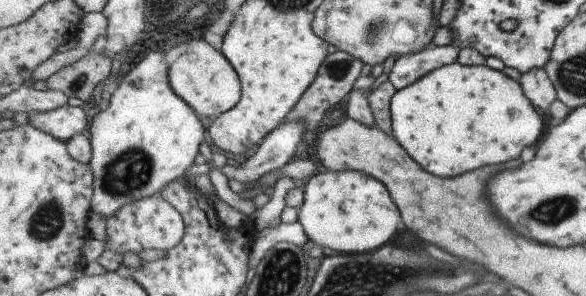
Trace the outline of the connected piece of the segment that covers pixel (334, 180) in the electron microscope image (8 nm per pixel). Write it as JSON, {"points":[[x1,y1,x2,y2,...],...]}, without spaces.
{"points":[[363,171,317,173,306,185,306,201,300,221,313,242,331,253,378,251,401,232,402,209,387,185]]}

